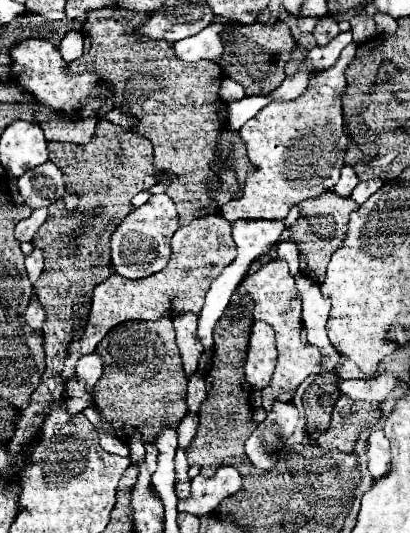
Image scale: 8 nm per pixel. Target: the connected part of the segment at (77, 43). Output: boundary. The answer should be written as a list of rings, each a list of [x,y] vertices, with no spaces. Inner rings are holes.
[[[70,31],[60,45],[60,53],[66,61],[74,61],[82,55],[82,45],[84,45],[84,37],[80,31]]]

